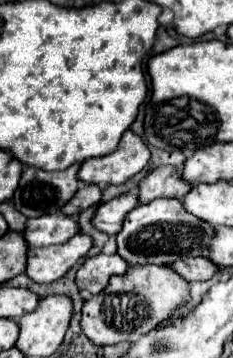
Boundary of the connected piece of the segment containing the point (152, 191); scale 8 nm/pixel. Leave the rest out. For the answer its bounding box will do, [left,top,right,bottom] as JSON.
[139,167,189,203]

